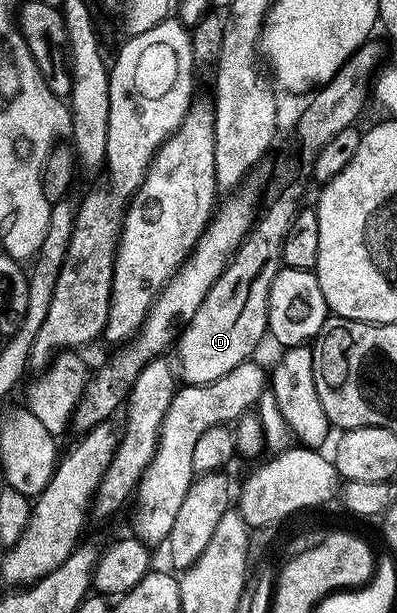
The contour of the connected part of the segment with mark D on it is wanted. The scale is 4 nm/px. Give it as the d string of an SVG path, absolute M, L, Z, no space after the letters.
M280 171L276 175L280 183L288 183L285 187L280 187L268 199L268 204L262 207L258 218L252 225L252 230L244 238L244 244L236 251L235 258L229 263L228 268L220 275L218 281L210 289L198 309L194 313L192 320L181 330L178 340L180 347L180 363L178 371L185 384L194 387L205 387L207 383L218 381L226 377L238 365L249 362L256 351L256 346L268 335L268 302L270 301L270 291L274 285L274 279L280 272L282 260L284 258L284 242L286 241L292 223L296 220L296 215L302 210L300 204L300 194L304 187L298 180L292 179L288 171Z

